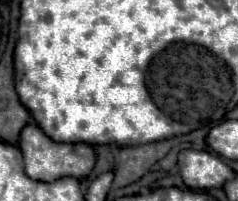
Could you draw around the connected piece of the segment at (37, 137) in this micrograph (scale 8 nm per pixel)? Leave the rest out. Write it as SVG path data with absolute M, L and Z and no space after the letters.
M26 124L20 134L20 150L24 154L24 164L26 164L26 174L34 180L42 182L52 182L62 176L74 176L74 178L84 178L90 174L94 168L96 156L94 148L90 144L60 144L42 134L42 128L38 124Z

